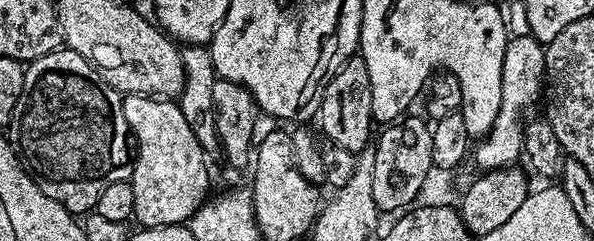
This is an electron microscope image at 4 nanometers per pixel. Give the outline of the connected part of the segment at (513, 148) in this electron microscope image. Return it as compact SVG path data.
M533 35L516 36L507 42L502 70L502 100L500 113L496 113L496 125L473 148L472 163L478 166L479 172L493 171L496 167L509 167L523 158L522 124L524 114L534 102L539 102L544 91L546 78L546 49Z

